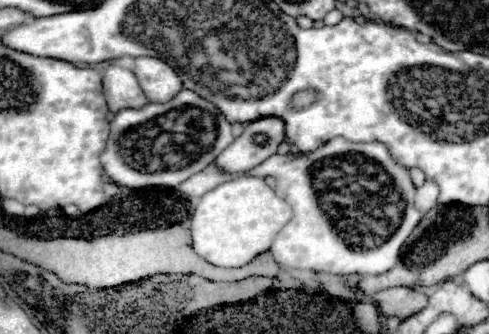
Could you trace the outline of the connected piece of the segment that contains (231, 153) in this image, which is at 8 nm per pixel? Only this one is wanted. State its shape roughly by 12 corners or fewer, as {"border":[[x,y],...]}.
{"border":[[258,118],[214,160],[244,174],[276,154],[284,122]]}

